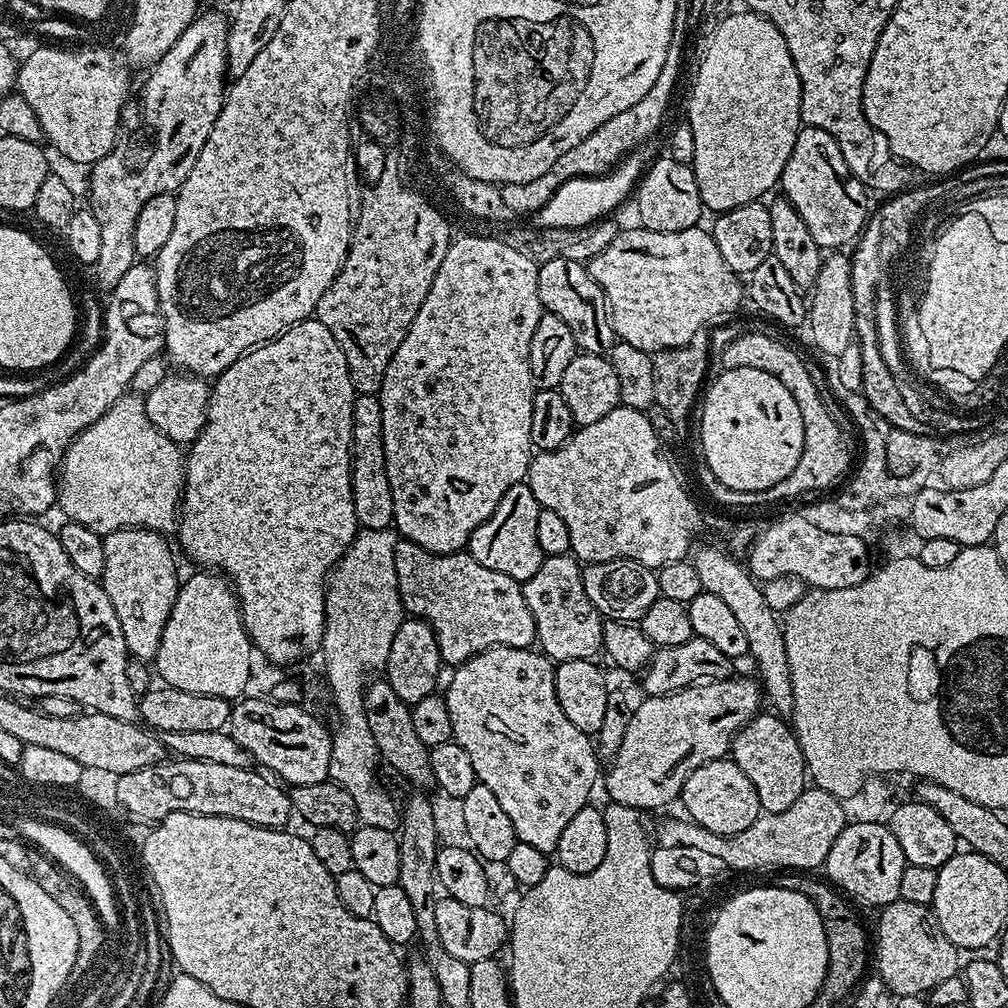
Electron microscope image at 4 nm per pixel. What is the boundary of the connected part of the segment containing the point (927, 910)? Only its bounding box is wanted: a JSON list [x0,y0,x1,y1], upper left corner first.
[874,899,962,997]

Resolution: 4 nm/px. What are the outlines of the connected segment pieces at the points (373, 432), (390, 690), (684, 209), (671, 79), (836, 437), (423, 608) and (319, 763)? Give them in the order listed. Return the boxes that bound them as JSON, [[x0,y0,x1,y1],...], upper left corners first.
[[352,394,394,529],[365,678,433,790],[634,158,705,232],[498,2,688,214],[718,330,854,481],[394,538,537,665],[230,698,333,788]]

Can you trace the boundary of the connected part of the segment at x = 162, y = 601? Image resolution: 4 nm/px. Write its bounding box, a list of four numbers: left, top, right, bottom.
[102,528,182,662]

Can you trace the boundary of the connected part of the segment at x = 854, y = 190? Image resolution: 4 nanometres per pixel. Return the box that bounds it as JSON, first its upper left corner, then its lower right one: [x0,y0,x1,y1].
[778,126,870,250]

